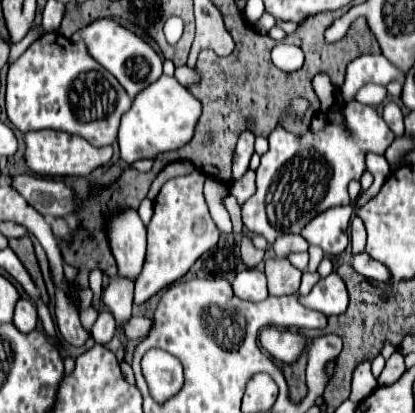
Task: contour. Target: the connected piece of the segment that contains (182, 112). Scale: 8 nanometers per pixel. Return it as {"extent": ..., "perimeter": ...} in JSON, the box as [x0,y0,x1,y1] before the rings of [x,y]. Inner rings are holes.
{"extent":[119,75,201,163],"perimeter":[[[161,75],[155,83],[145,87],[137,99],[133,99],[131,109],[121,117],[119,125],[119,151],[121,159],[133,163],[137,159],[151,159],[163,151],[183,147],[191,137],[195,123],[201,115],[201,103],[189,95],[189,91],[177,83],[175,77]]]}

